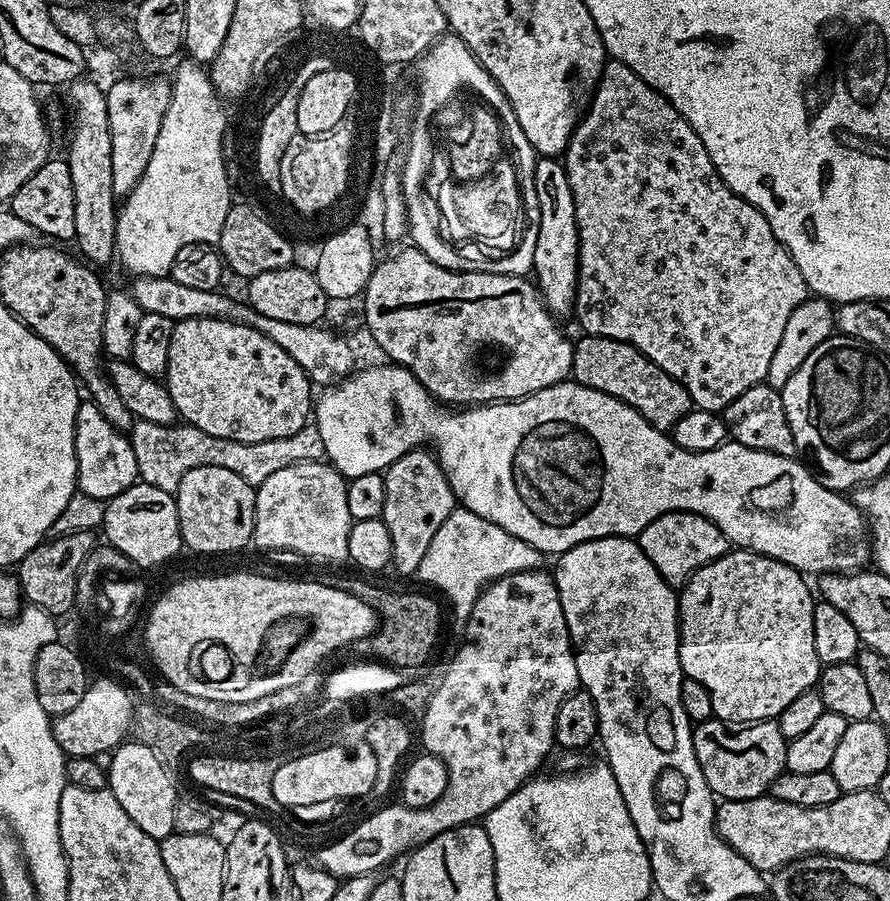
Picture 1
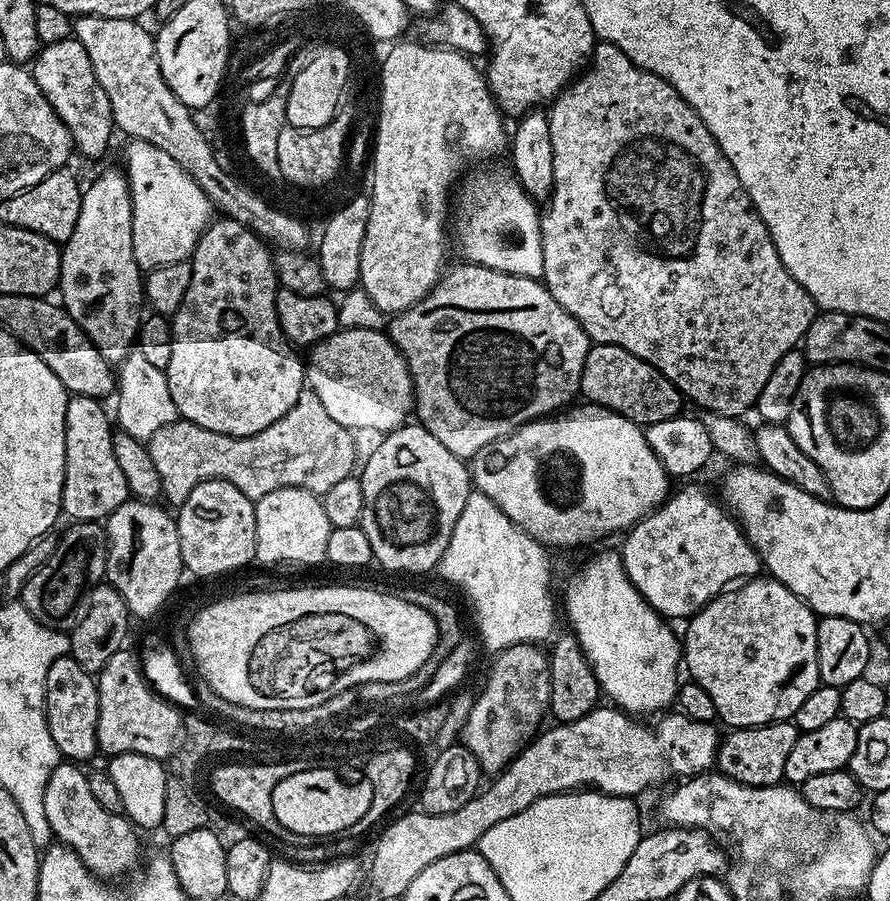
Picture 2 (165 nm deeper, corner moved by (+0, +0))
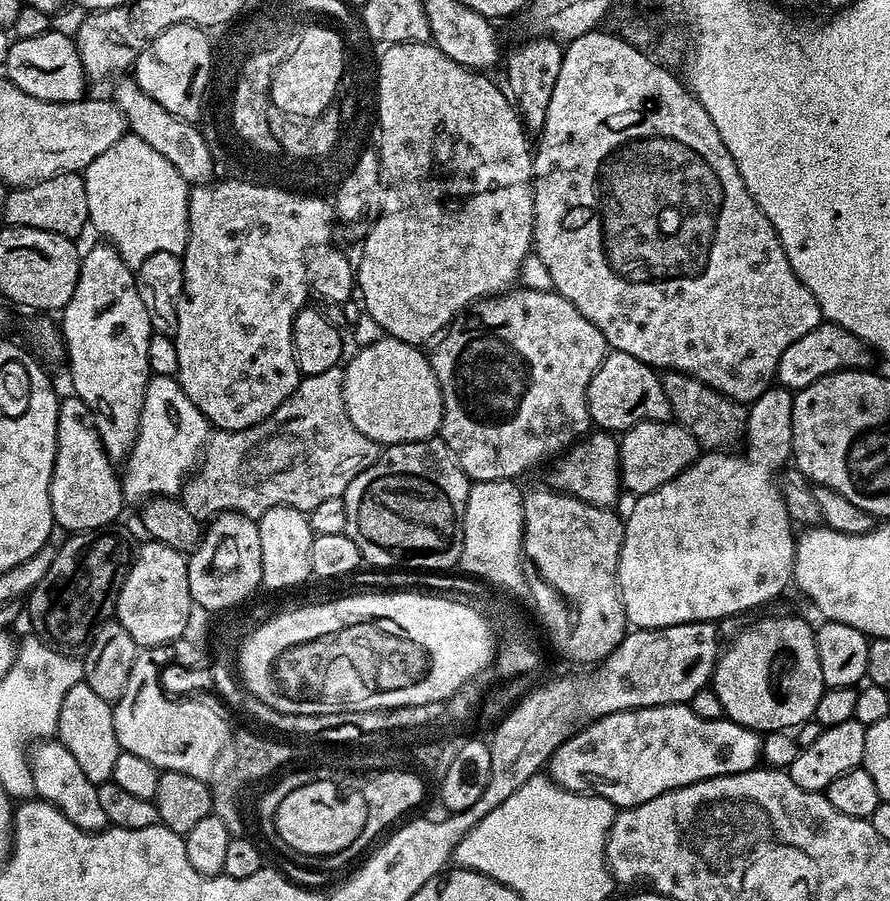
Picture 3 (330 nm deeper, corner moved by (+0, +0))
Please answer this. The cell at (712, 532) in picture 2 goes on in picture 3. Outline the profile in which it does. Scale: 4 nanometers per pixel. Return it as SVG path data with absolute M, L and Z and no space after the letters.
M773 386L764 391L758 399L752 401L748 408L748 427L742 437L743 443L748 443L744 448L744 453L724 452L725 450L705 451L696 457L696 461L685 472L678 474L670 482L658 486L658 490L645 496L635 497L636 505L629 510L624 520L624 541L620 547L620 561L616 575L620 583L620 597L624 603L626 618L633 629L662 628L678 623L700 621L720 622L724 620L723 616L736 616L739 612L748 612L751 608L758 607L759 604L770 603L787 584L793 583L792 567L796 553L797 533L794 531L790 514L786 510L784 494L780 491L778 483L778 473L789 463L792 456L792 397L793 393L789 389Z

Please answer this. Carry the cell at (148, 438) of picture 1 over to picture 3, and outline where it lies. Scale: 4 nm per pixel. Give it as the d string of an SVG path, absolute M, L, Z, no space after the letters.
M339 367L326 370L326 374L314 374L313 376L303 377L300 384L292 391L292 397L286 402L282 402L282 406L278 406L278 410L274 410L274 414L270 414L262 422L237 432L213 431L208 437L207 444L204 445L202 459L199 461L194 475L185 483L182 489L182 499L186 510L190 510L190 514L194 514L194 518L201 522L211 520L219 512L240 512L243 516L258 518L262 514L266 514L266 510L270 510L274 506L282 506L283 504L291 508L297 508L299 512L307 514L314 510L314 506L319 506L320 503L326 502L326 498L343 496L345 490L350 486L350 482L354 482L354 478L358 474L362 474L362 470L366 470L369 466L376 463L380 459L382 451L381 445L377 444L375 440L366 438L366 434L362 434L362 430L358 430L354 426L354 422L350 422L350 418L346 414L344 399L342 398L343 385L344 373Z

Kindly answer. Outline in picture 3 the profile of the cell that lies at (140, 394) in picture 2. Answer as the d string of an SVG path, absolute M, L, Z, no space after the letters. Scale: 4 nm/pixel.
M152 376L142 402L136 441L126 461L128 469L122 472L125 501L139 505L154 496L176 496L197 467L209 435L208 420L186 398L180 381L175 376Z

